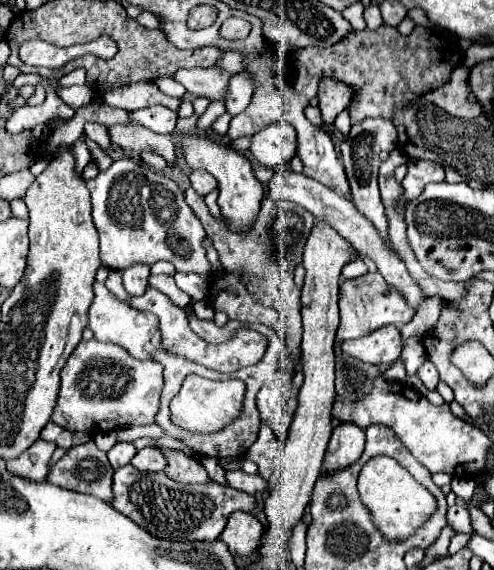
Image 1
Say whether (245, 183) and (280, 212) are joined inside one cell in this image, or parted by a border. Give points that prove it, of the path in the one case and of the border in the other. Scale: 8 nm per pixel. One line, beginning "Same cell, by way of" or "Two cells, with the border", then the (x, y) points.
Two cells, with the border (221, 217), (230, 223), (229, 227), (233, 231), (247, 232), (248, 228), (251, 228), (255, 222), (262, 200), (266, 197)

